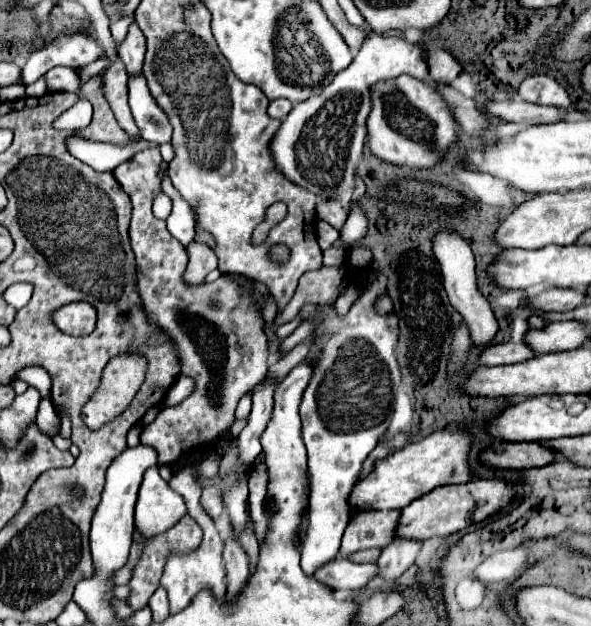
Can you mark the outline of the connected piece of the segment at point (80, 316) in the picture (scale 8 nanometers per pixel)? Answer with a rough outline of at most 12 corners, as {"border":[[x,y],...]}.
{"border":[[86,301],[55,311],[55,327],[75,337],[89,335],[96,319]]}

